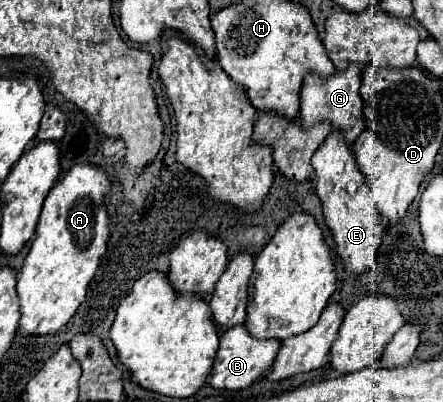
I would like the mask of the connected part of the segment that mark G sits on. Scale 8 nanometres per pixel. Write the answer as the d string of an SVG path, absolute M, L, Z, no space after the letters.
M348 64L348 68L344 68L344 72L334 70L330 76L320 76L318 72L308 72L302 92L300 92L300 96L302 96L302 104L300 104L302 126L312 126L320 120L330 120L332 126L340 128L346 134L346 142L352 144L356 140L356 136L364 130L360 84L362 84L360 64Z

